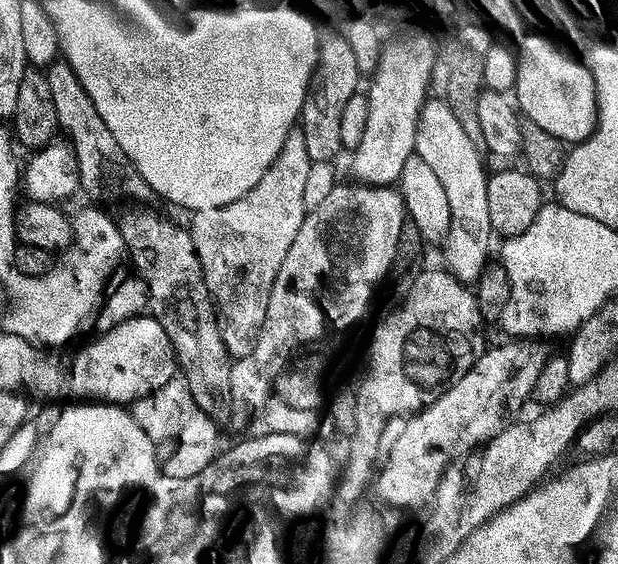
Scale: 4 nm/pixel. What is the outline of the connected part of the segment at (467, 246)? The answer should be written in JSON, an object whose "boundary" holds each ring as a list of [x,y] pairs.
{"boundary":[[[431,98],[420,114],[415,153],[421,162],[434,169],[450,206],[451,226],[443,244],[444,265],[460,282],[476,285],[490,263],[489,250],[492,240],[495,240],[487,201],[489,174],[483,168],[480,147],[463,131],[460,115],[451,112],[444,99]]]}

